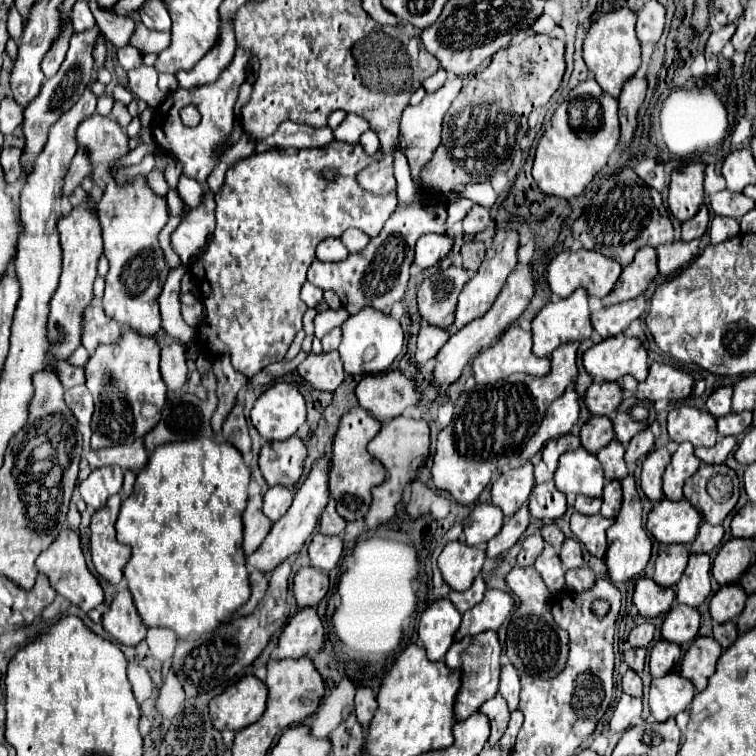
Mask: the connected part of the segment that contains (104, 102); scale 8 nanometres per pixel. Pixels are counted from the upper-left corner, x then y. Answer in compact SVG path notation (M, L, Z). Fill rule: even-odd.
M100 96L97 100L96 112L104 116L110 116L113 105L114 99L112 96Z

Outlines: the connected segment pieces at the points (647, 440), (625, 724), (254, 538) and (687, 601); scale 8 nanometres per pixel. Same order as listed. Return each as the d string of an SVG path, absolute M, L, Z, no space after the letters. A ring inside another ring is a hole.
M650 429L640 431L638 435L634 435L632 441L626 447L626 463L628 463L628 467L634 471L638 459L648 455L652 451L652 447L654 447L654 435L652 435Z
M622 693L620 701L614 707L614 713L610 719L610 729L614 733L624 733L632 725L632 721L636 717L640 717L640 713L642 713L642 699Z
M262 495L250 497L248 507L244 511L244 551L246 555L254 553L260 547L270 527L272 527L272 521L262 511Z
M690 555L688 567L676 585L676 601L688 607L698 607L710 595L710 557Z

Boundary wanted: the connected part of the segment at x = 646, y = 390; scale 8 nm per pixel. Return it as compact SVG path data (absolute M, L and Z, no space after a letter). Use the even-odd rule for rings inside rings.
M652 363L650 373L646 381L636 381L630 375L622 377L622 389L630 391L634 395L640 395L648 401L658 401L658 399L686 399L692 393L694 379L692 375L674 369L668 363Z

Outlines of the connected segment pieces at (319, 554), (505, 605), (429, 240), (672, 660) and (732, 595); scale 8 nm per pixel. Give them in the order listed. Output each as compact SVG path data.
M316 533L310 547L308 547L308 555L310 555L310 565L328 573L330 569L334 569L342 557L342 537L330 537L330 535L322 535Z
M488 589L484 599L462 615L462 625L456 633L456 639L464 639L466 635L478 635L488 629L498 631L512 609L514 609L514 599L508 593L498 589Z
M422 235L416 243L416 259L414 263L420 265L422 269L428 269L432 265L438 265L448 253L452 251L454 239L450 235Z
M660 639L650 649L650 675L660 677L660 675L670 673L676 667L676 663L680 661L680 657L682 657L682 651L676 643Z
M738 583L722 585L714 597L710 599L710 615L716 623L724 623L730 619L736 619L744 611L746 603L746 591Z

